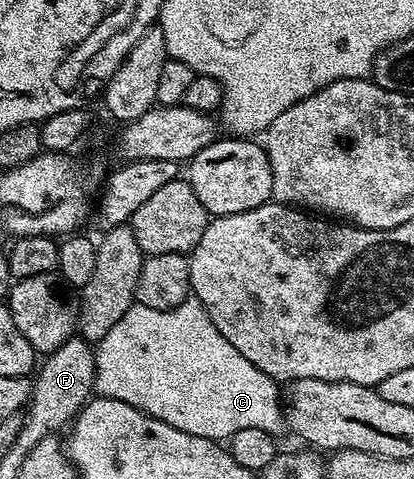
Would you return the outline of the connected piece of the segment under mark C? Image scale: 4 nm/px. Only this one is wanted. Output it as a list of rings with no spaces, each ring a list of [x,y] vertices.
[[[192,295],[183,303],[179,303],[179,307],[167,311],[159,311],[151,307],[143,307],[140,303],[134,303],[127,311],[127,315],[123,315],[123,319],[119,319],[119,323],[115,323],[115,327],[111,327],[111,331],[107,331],[107,335],[103,335],[103,339],[96,342],[93,388],[102,397],[119,399],[119,403],[127,403],[131,407],[143,411],[147,416],[159,419],[179,431],[187,431],[187,435],[199,435],[203,439],[211,439],[218,443],[228,442],[229,437],[235,435],[235,431],[243,431],[246,427],[259,427],[274,435],[280,434],[280,429],[286,428],[283,393],[278,382],[263,375],[263,371],[259,371],[259,367],[255,367],[255,363],[243,359],[243,355],[239,355],[239,351],[235,351],[235,347],[231,347],[231,343],[227,343],[227,339],[223,339],[223,335],[219,335],[219,327],[215,327],[215,323],[211,323],[203,303],[198,297]]]

